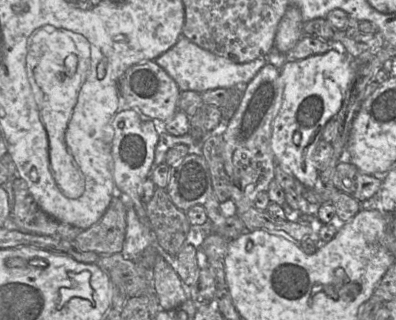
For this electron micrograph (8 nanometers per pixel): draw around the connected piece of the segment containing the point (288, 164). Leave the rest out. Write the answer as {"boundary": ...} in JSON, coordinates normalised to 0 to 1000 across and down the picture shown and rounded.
{"boundary":[[[836,153],[770,184],[730,188],[707,216],[687,384],[684,466],[694,516],[707,509],[775,588],[793,588],[806,553],[793,472],[823,384],[851,363],[886,247],[886,181],[879,166]]]}

